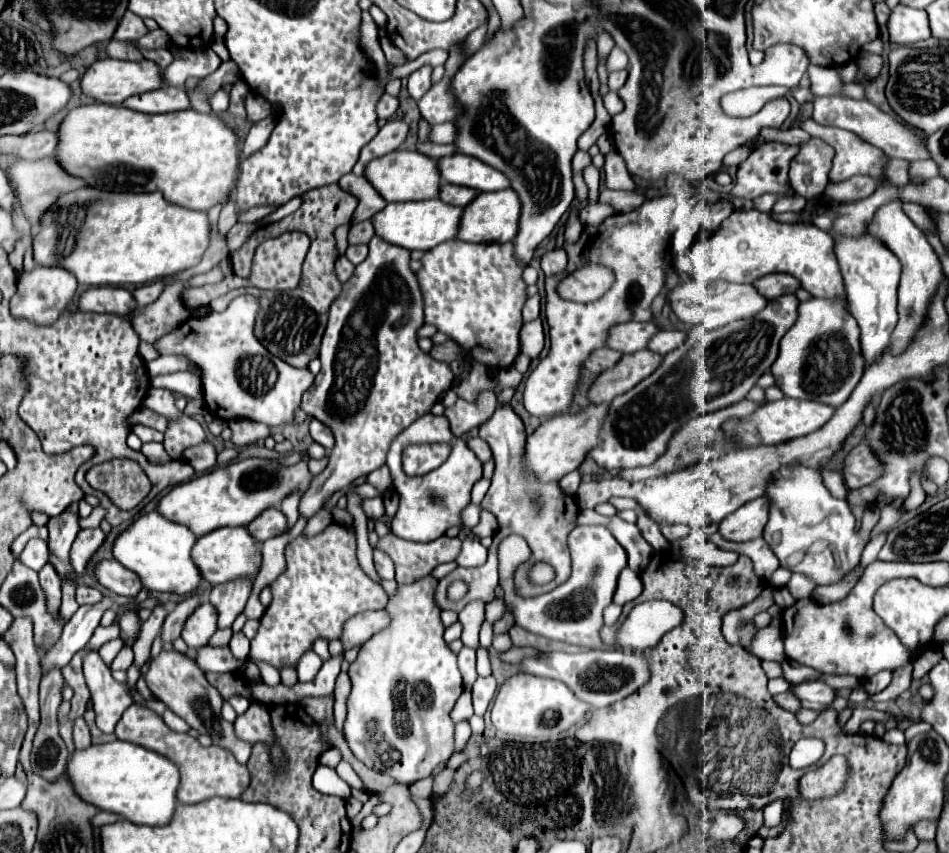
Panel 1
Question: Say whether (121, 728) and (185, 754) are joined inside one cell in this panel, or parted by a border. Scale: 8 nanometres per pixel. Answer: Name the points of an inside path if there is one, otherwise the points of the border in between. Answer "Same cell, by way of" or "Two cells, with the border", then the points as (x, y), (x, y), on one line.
Same cell, by way of (141, 740)

